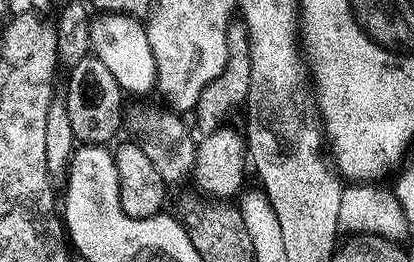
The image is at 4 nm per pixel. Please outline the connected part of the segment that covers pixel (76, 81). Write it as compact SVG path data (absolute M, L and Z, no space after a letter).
M87 54L69 69L70 81L64 84L67 94L67 110L75 141L86 146L106 146L124 124L122 87L112 78L112 70L104 66L97 56Z

